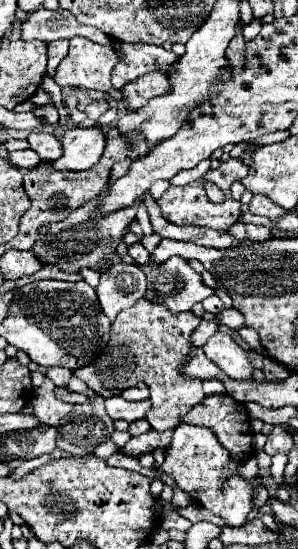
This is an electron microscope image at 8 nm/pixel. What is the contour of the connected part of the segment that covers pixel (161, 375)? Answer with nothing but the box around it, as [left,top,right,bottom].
[75,297,205,431]

